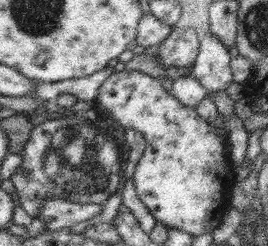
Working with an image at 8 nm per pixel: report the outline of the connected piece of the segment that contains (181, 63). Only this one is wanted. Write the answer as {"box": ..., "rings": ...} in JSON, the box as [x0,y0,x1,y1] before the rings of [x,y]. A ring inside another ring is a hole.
{"box":[154,28,200,67],"rings":[[[175,28],[166,41],[154,47],[158,50],[159,67],[192,67],[200,49],[200,38],[191,28]]]}

